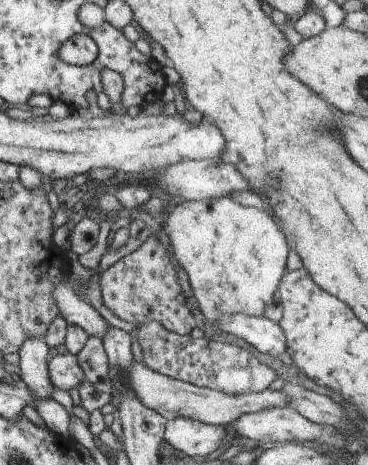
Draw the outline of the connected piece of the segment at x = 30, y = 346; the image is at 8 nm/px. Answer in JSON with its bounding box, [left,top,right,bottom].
[16,337,55,401]

